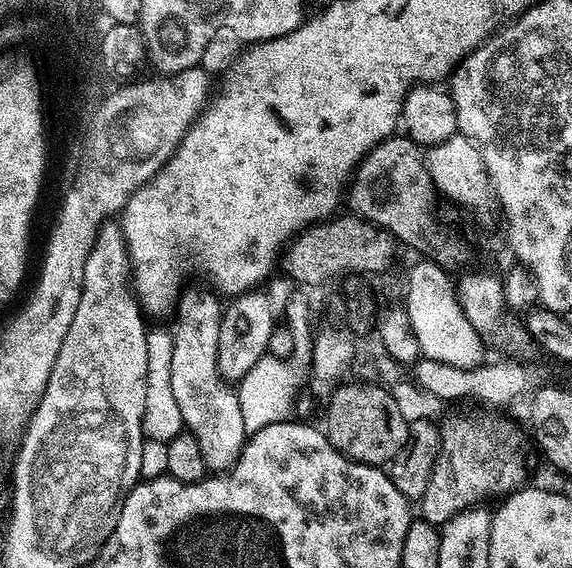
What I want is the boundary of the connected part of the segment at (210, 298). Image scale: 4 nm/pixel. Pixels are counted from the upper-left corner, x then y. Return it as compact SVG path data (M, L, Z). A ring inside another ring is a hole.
M192 286L179 295L175 303L176 327L171 327L174 352L170 356L170 389L178 403L187 431L195 435L207 469L212 472L231 470L246 441L240 395L233 383L220 374L218 336L222 302L208 290Z

